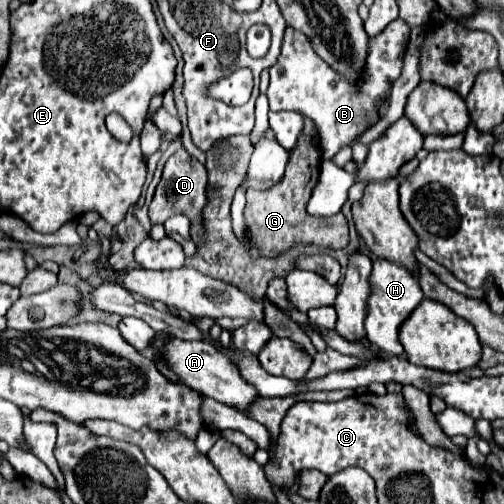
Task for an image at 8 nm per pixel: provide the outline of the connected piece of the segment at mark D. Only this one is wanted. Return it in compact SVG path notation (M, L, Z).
M179 148L167 162L161 176L161 182L155 190L153 202L149 206L149 218L153 224L165 224L173 214L185 214L191 220L191 240L201 246L205 242L205 220L203 210L207 206L207 170L195 158L187 154L185 148Z

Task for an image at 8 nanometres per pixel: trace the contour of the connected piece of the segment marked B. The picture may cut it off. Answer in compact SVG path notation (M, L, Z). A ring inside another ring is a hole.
M397 18L391 22L379 36L369 40L369 58L365 66L365 80L355 86L345 78L337 76L313 50L305 34L287 28L283 48L277 64L269 70L270 82L267 89L269 109L273 112L296 111L309 116L319 130L323 158L331 158L341 146L349 144L363 130L373 126L379 120L375 110L375 100L379 96L389 96L391 82L401 74L403 66L403 42L409 36L407 24Z

